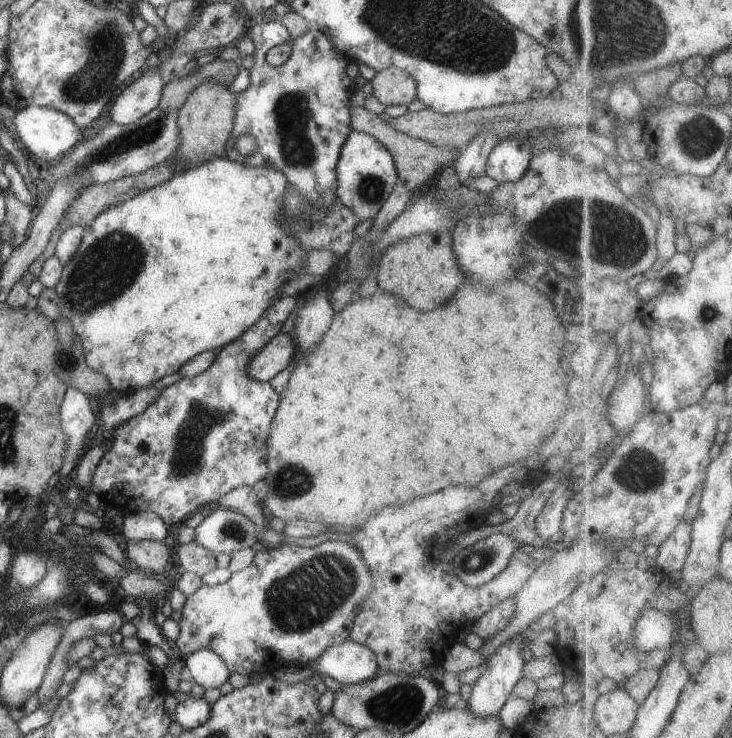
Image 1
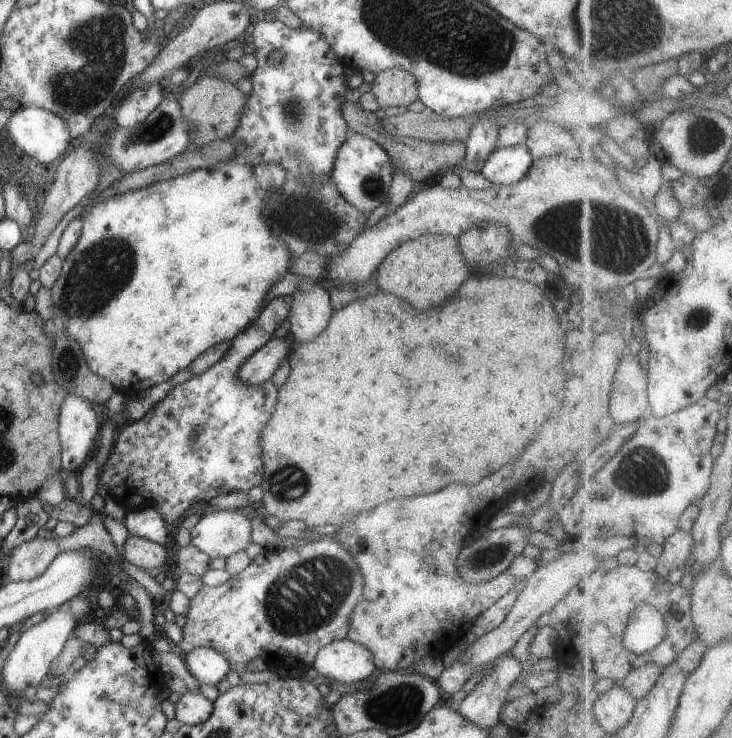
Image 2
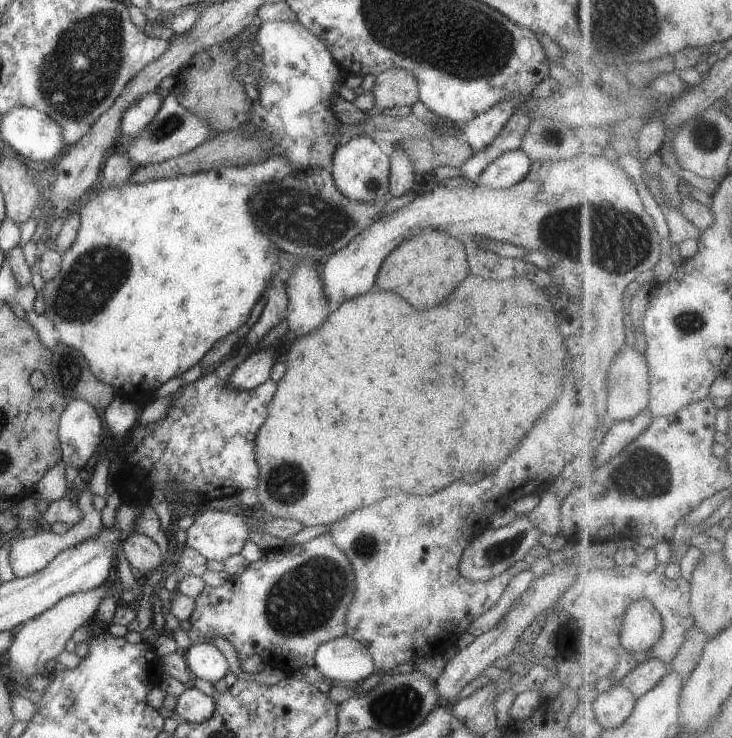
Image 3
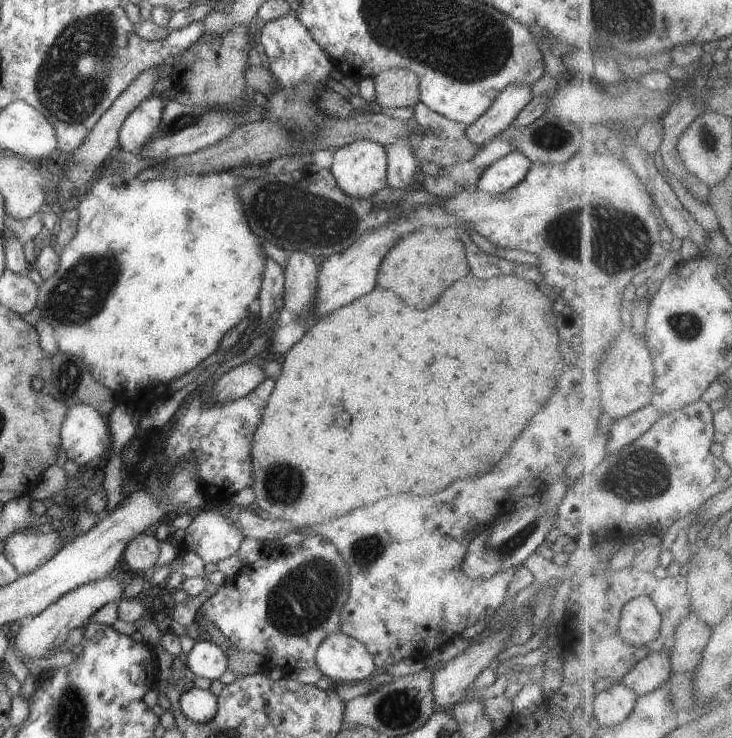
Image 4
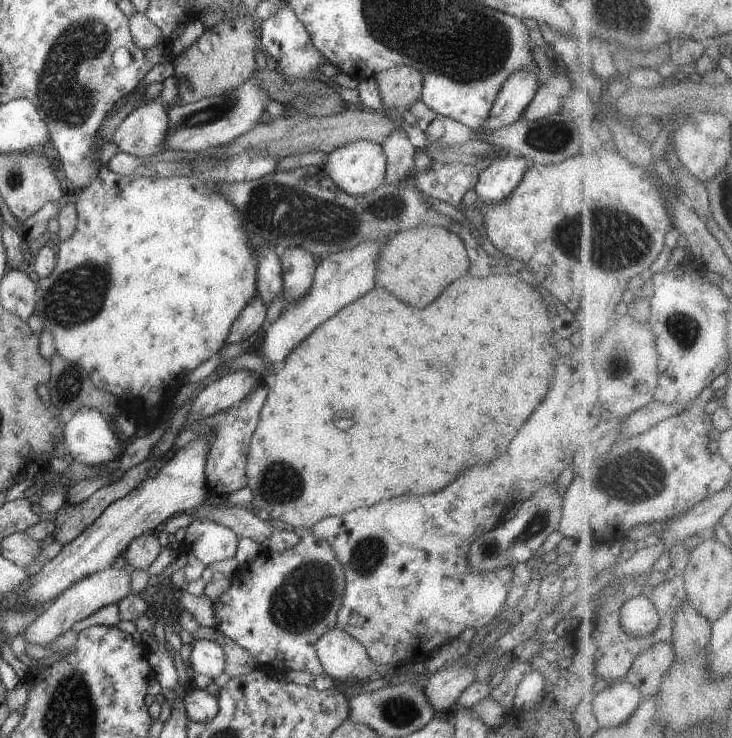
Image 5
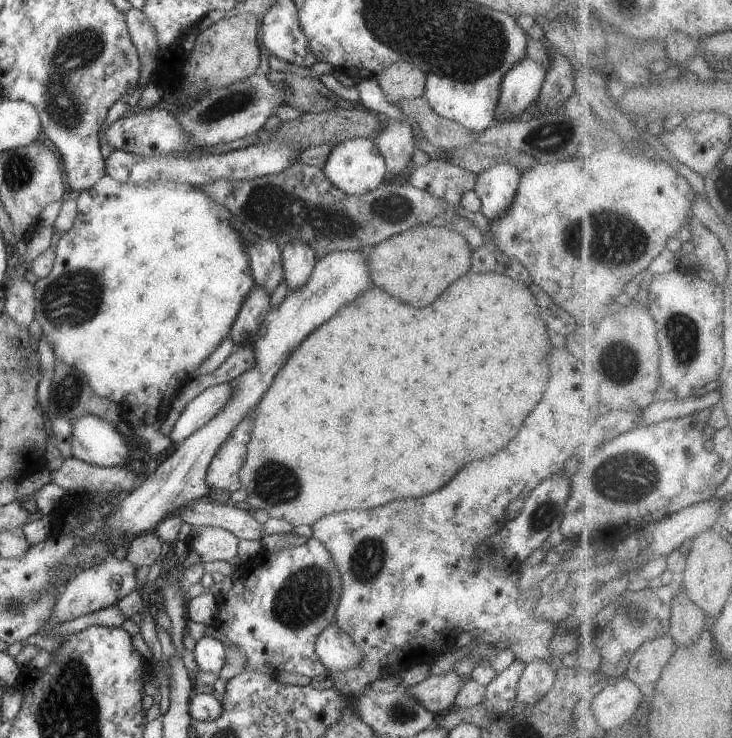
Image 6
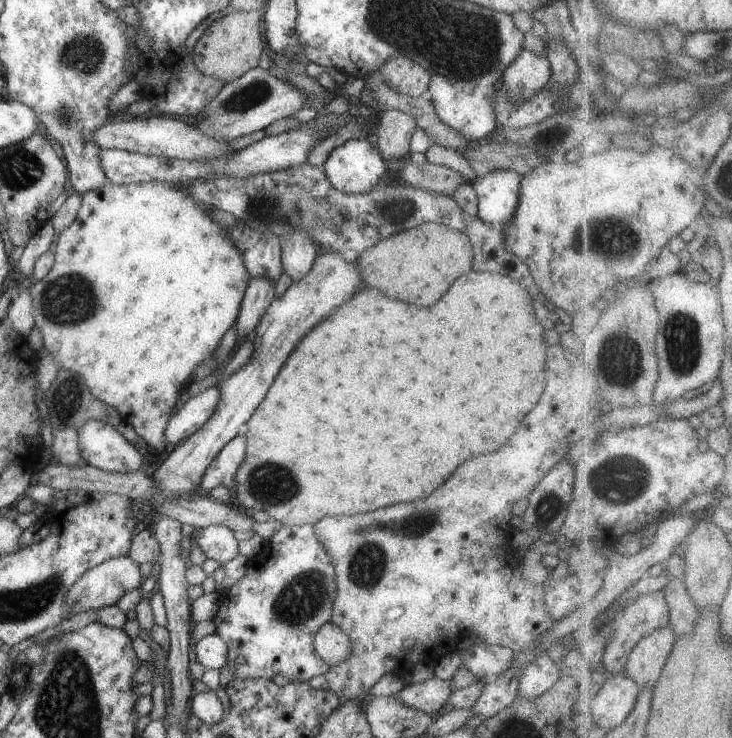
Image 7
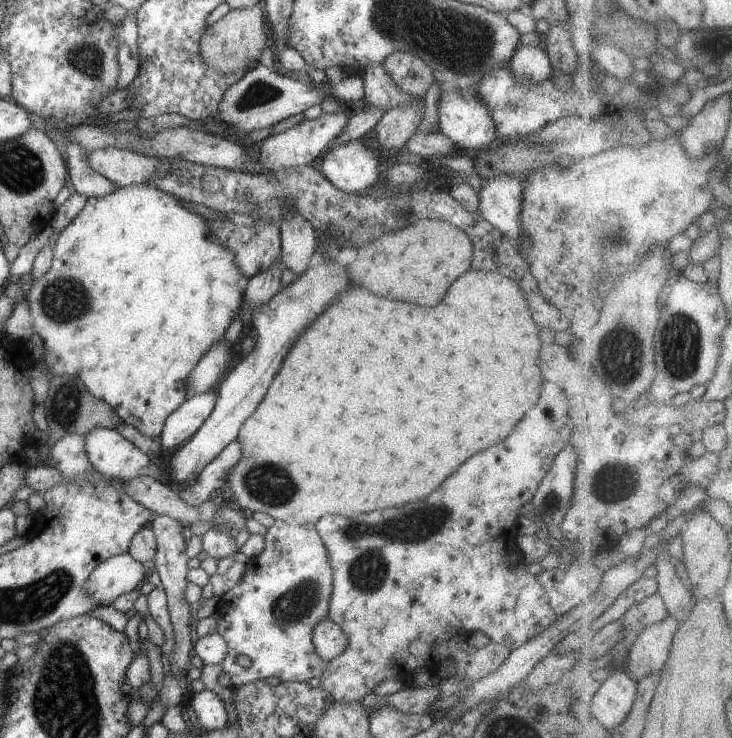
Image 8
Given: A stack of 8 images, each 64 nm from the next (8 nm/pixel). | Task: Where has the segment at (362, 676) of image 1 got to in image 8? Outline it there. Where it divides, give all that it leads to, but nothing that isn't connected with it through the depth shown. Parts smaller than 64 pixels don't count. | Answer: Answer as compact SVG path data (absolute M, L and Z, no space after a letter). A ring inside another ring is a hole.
M322 618L313 632L313 645L316 654L325 661L330 661L340 656L348 646L347 636L334 624L330 618Z

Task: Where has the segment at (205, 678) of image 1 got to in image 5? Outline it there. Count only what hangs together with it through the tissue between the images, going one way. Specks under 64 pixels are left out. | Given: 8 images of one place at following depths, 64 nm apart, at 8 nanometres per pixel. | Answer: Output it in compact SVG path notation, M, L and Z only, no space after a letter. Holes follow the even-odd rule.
M207 639L195 641L187 666L192 677L206 675L214 679L220 676L225 670L222 645Z

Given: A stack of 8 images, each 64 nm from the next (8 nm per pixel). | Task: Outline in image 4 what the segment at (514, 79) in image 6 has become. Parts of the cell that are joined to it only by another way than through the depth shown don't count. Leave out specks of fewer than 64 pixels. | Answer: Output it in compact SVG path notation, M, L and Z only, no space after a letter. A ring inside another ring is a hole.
M522 83L508 85L494 99L490 108L466 127L465 136L468 140L483 147L510 127L513 118L533 99L531 88Z

